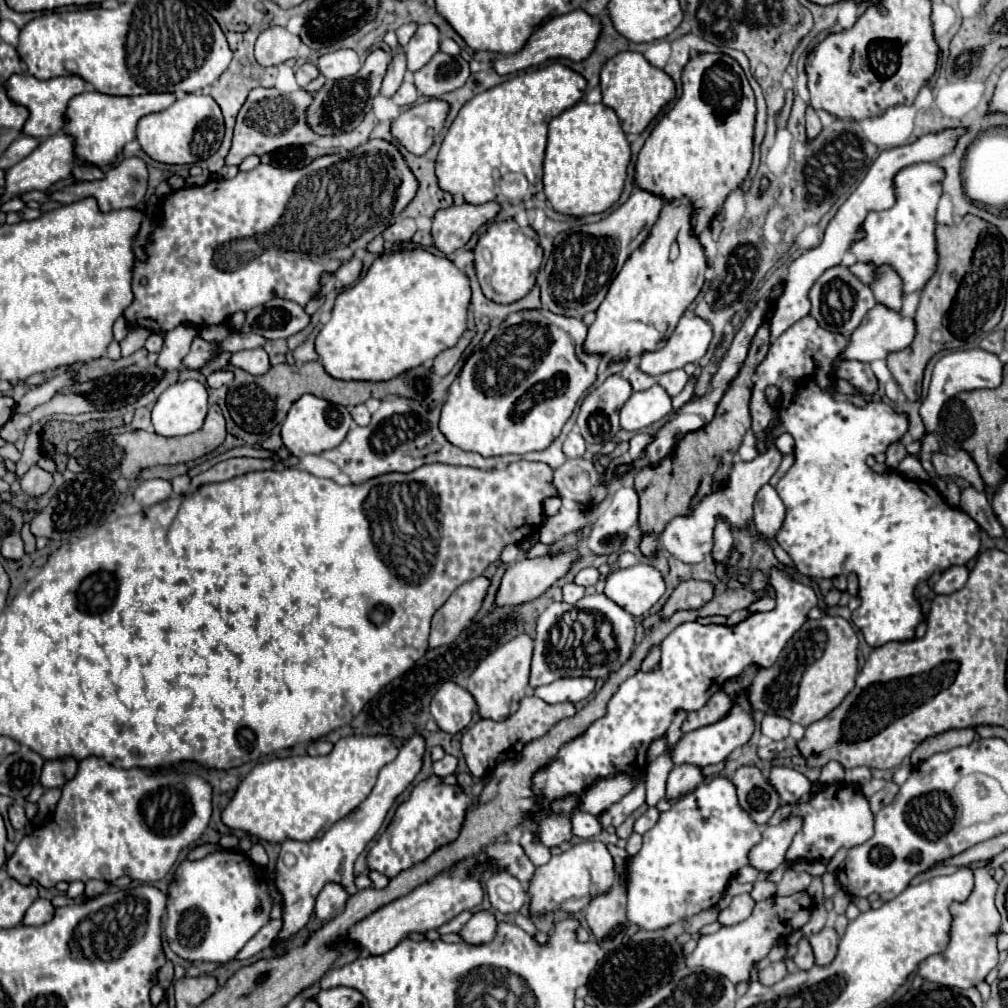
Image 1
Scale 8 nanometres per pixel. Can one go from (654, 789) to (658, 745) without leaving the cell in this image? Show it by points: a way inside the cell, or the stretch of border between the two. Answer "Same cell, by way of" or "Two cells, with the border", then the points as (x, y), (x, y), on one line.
Two cells, with the border (647, 765), (658, 759), (667, 748)

